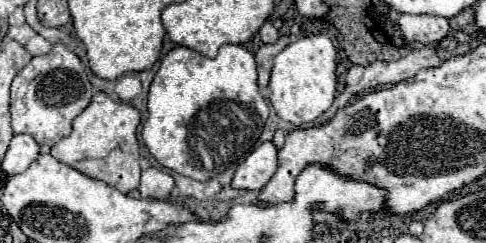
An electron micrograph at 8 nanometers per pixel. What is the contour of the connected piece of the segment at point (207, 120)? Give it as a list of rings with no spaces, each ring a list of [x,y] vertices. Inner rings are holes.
[[[224,45],[218,57],[204,57],[188,47],[174,47],[160,63],[150,91],[148,91],[148,117],[142,127],[142,141],[150,155],[174,173],[186,175],[196,181],[208,181],[224,173],[230,165],[240,163],[258,141],[262,127],[268,119],[268,105],[256,85],[254,55],[242,45]]]

